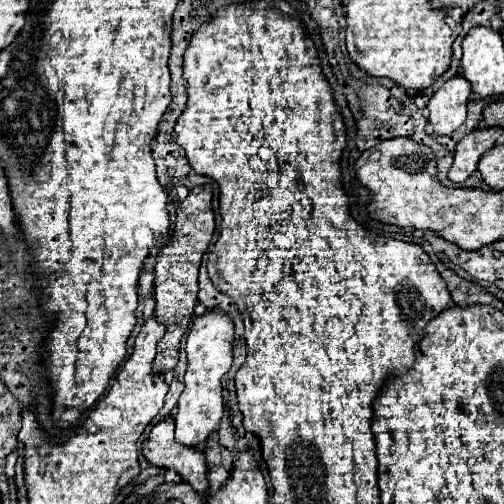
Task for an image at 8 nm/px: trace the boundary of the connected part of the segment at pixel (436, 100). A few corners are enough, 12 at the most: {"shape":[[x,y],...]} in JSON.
{"shape":[[445,81],[429,99],[429,123],[451,135],[467,117],[471,85]]}

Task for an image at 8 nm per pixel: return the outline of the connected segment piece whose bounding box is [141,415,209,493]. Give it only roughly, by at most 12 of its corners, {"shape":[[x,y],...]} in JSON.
{"shape":[[169,415],[141,445],[149,463],[175,469],[197,493],[209,487],[205,453],[173,439]]}

